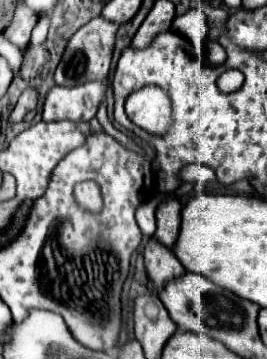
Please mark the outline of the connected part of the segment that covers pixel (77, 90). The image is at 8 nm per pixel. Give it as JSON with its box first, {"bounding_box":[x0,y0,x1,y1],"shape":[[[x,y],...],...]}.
{"bounding_box":[44,78,108,120],"shape":[[[108,78],[104,82],[94,80],[88,84],[80,84],[74,88],[54,86],[44,102],[44,120],[66,120],[66,116],[74,116],[72,120],[90,120],[96,116],[100,102],[104,100],[108,90]]]}

